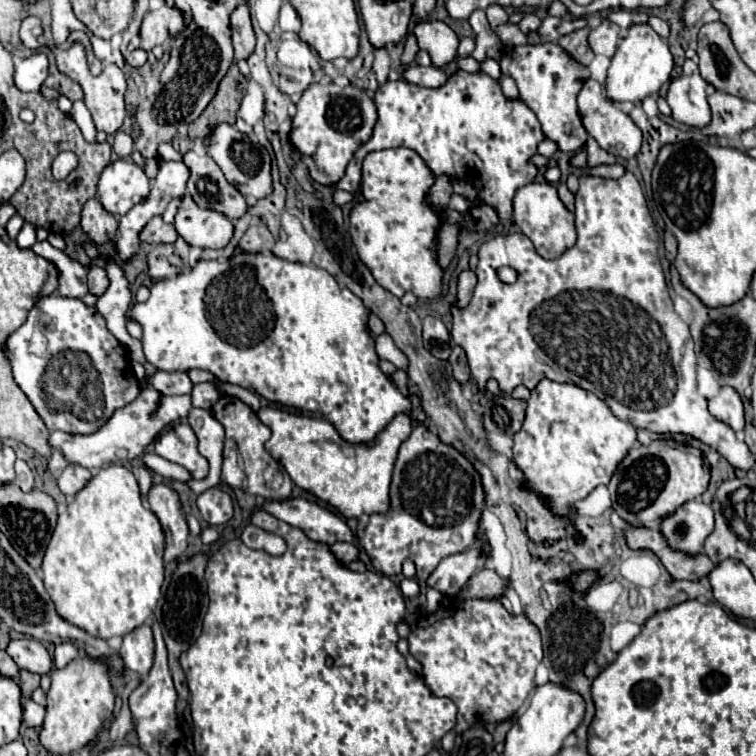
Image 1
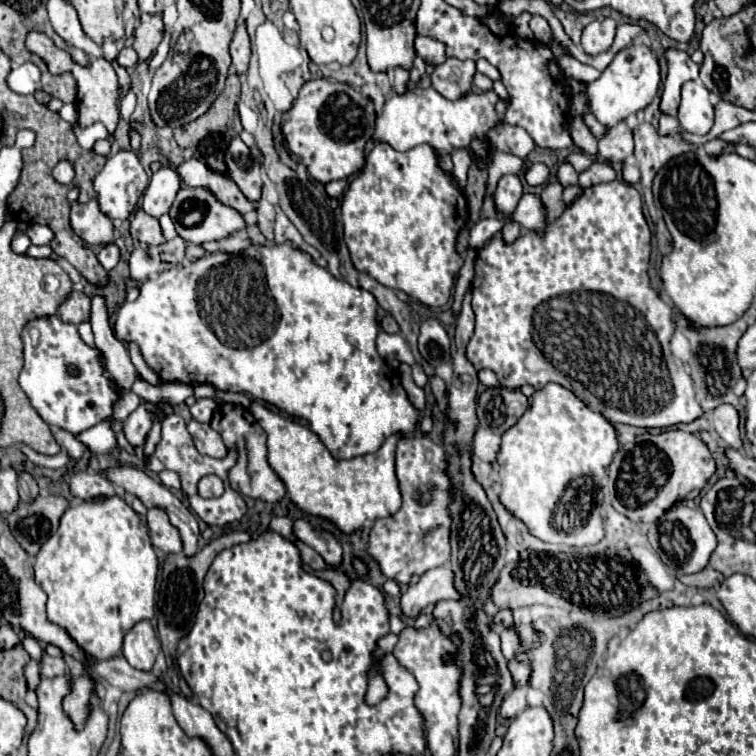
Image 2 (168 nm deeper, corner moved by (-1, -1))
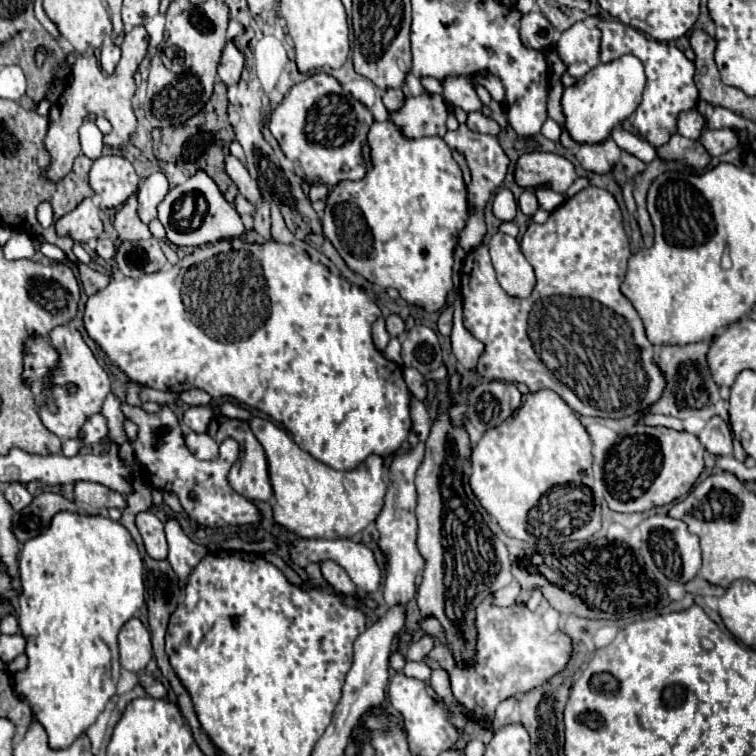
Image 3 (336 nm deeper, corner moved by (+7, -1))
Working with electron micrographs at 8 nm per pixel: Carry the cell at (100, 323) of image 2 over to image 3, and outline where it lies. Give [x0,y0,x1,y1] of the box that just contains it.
[102,392,124,444]

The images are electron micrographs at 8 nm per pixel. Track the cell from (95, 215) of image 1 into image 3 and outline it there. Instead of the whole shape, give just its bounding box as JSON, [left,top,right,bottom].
[56,198,104,242]

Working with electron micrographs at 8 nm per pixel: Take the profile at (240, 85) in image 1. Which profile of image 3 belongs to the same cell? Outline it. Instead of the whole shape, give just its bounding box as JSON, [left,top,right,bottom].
[154,80,238,202]

